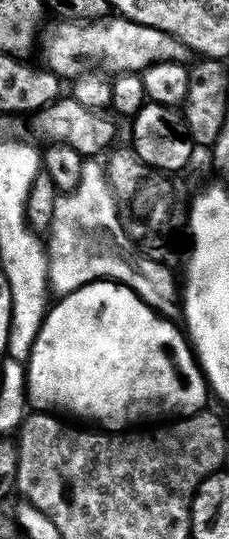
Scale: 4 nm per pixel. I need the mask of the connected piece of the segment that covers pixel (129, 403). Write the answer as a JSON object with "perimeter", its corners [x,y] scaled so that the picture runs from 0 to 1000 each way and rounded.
{"perimeter":[[[424,521],[384,525],[371,532],[341,534],[323,544],[275,549],[258,560],[262,564],[249,570],[240,564],[214,575],[175,612],[166,633],[140,649],[140,664],[114,675],[122,692],[122,744],[162,764],[223,766],[249,774],[293,774],[301,779],[345,781],[367,788],[415,788],[424,794],[450,796],[472,803],[541,803],[594,787],[646,788],[668,781],[751,781],[773,774],[865,770],[913,753],[917,712],[847,657],[843,646],[830,642],[825,631],[812,627],[808,616],[790,609],[786,616],[755,594],[716,590],[712,584],[686,581],[655,566],[638,566],[638,558],[607,555],[563,532],[546,532],[537,525]]]}

